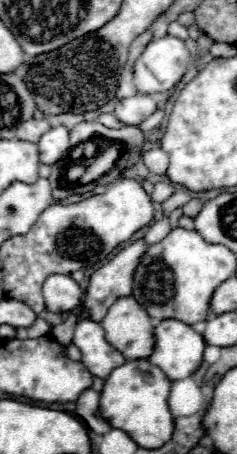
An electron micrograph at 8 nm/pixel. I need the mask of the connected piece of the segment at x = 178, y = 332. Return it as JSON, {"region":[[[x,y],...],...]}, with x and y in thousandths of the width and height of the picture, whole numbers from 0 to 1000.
{"region":[[[675,705],[650,722],[658,762],[624,789],[717,837],[768,837],[810,828],[844,802],[869,753],[852,736],[759,705]]]}

